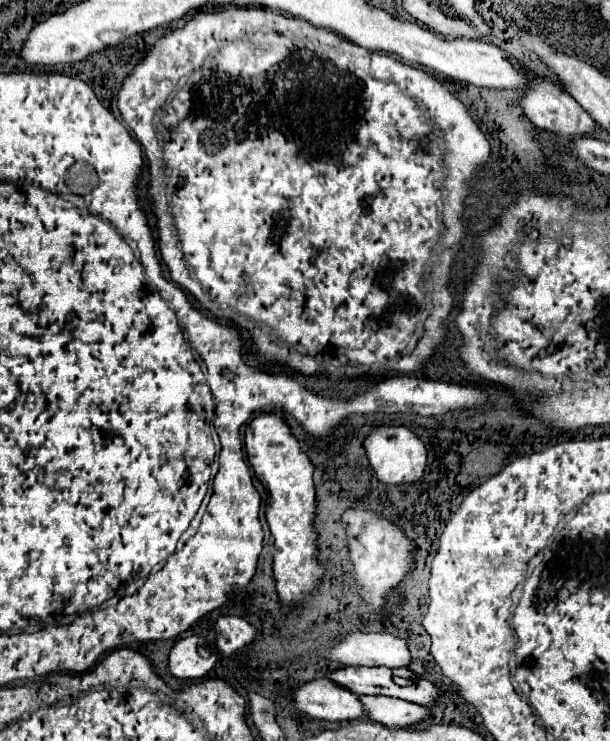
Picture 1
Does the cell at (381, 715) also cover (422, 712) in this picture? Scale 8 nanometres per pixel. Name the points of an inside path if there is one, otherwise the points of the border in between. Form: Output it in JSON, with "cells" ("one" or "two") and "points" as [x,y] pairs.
{"cells":"one","points":[[404,708]]}

